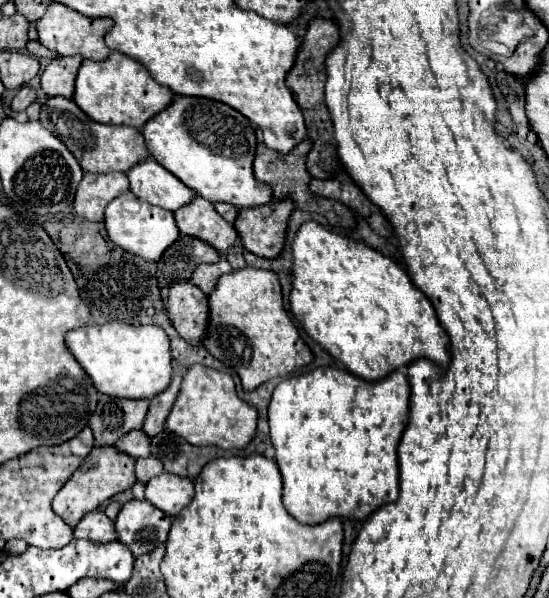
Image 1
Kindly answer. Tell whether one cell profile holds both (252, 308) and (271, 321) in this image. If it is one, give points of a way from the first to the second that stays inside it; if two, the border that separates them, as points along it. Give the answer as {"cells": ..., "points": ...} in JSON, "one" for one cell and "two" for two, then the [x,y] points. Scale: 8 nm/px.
{"cells":"one","points":[[262,315]]}

